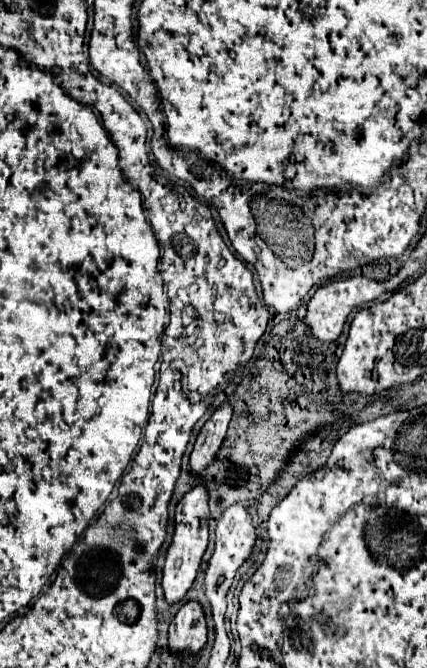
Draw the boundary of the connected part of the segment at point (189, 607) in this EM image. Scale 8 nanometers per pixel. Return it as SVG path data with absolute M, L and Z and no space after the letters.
M187 601L169 625L169 649L179 651L201 651L207 643L207 621L199 601Z

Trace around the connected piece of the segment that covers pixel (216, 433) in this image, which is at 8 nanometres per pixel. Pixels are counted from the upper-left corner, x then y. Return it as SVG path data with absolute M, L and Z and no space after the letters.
M225 401L223 405L219 405L215 409L215 413L201 427L197 441L193 445L193 451L191 451L191 459L189 459L193 473L197 473L197 471L205 469L209 463L213 463L215 453L219 451L219 447L225 439L231 413L233 413L233 407L229 401Z

